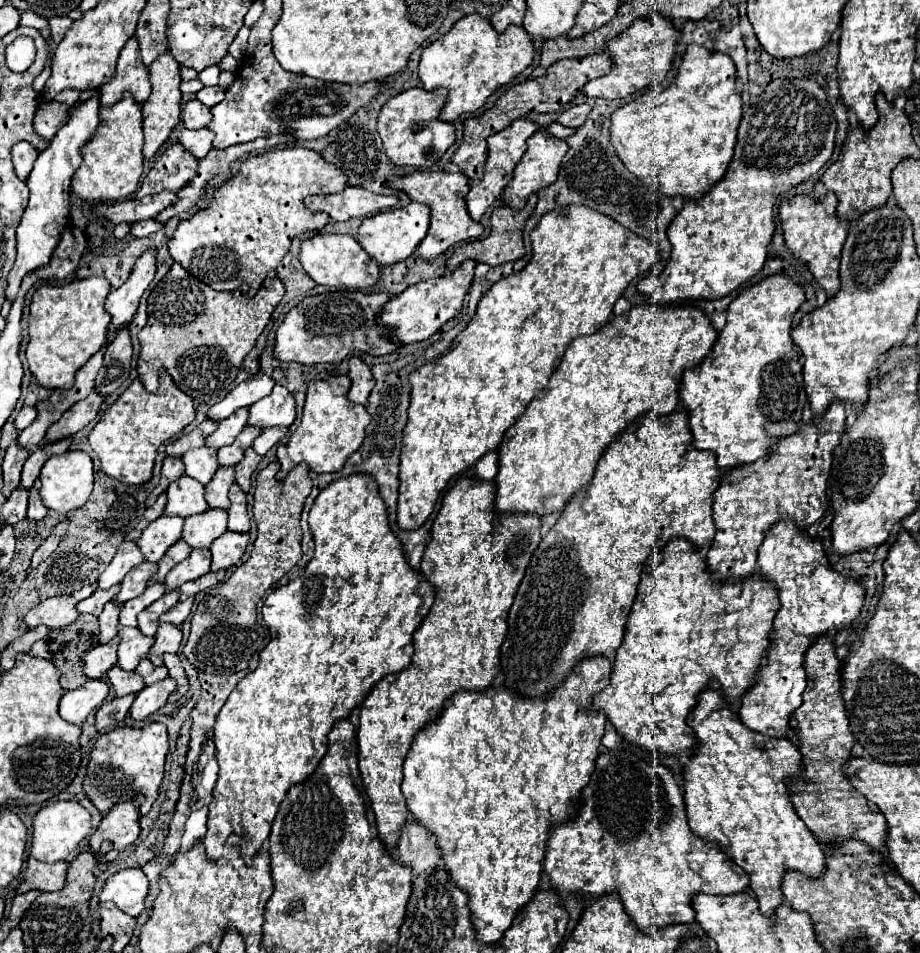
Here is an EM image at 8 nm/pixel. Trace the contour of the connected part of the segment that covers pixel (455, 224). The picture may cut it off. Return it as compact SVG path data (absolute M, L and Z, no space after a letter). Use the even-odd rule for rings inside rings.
M413 172L407 176L395 178L390 187L405 192L411 200L421 202L431 208L431 230L427 232L425 240L419 244L419 256L425 260L433 260L439 254L443 254L449 246L463 242L463 240L475 240L483 234L483 226L475 226L475 230L467 230L467 224L473 222L467 208L465 208L465 196L469 192L469 178L463 172Z

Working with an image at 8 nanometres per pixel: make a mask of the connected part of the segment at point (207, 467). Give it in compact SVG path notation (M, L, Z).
M207 446L189 450L187 454L183 454L183 464L185 464L185 474L205 486L219 468L217 450L211 450Z

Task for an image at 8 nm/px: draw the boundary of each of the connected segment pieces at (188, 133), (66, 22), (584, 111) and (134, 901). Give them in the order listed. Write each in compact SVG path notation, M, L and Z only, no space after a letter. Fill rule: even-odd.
M201 128L201 130L181 130L181 136L179 136L179 144L189 154L193 154L197 160L201 160L211 150L211 142L213 142L213 134L207 128Z
M57 16L57 18L51 18L49 20L49 26L51 26L51 42L53 44L59 44L61 38L65 36L65 32L71 28L73 20L67 18L67 16Z
M577 104L577 106L567 108L563 114L559 114L557 122L563 126L569 126L569 128L579 128L585 122L589 112L591 112L589 104Z
M127 868L119 870L113 876L107 878L105 886L101 888L99 900L113 902L119 906L119 910L139 916L145 908L145 896L147 896L147 876L141 872L141 868Z

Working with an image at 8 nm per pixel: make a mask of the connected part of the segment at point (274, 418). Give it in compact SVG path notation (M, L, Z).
M275 386L269 396L255 402L249 408L249 426L269 428L269 426L291 426L295 420L295 400L287 388Z

